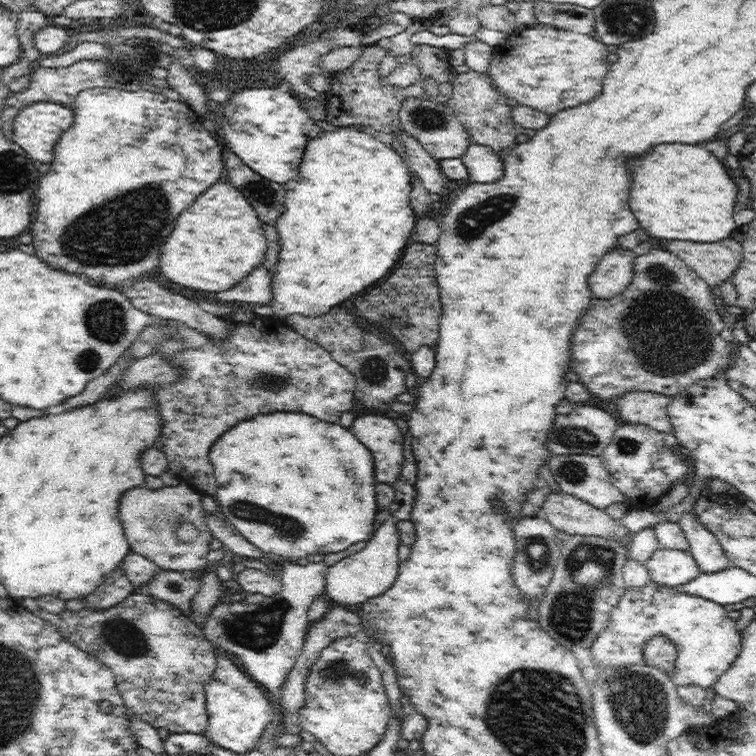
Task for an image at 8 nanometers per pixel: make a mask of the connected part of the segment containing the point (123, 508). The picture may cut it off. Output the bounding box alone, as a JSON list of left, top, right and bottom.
[120,482,215,573]

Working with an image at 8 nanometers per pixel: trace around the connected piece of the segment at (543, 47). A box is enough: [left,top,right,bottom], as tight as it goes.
[487,23,613,116]

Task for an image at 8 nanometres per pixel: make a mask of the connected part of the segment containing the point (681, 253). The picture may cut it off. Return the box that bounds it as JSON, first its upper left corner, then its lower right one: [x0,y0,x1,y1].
[666,237,743,289]

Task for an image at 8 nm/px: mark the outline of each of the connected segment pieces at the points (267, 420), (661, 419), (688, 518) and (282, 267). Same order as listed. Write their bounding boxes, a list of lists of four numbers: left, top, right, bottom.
[[209,412,377,562],[614,392,673,432],[678,509,729,573],[270,126,417,319]]

